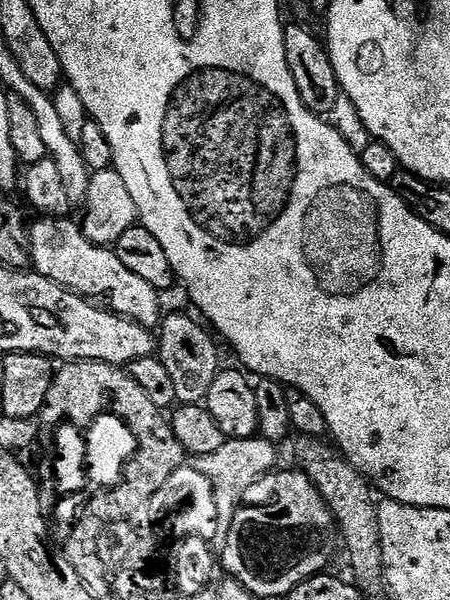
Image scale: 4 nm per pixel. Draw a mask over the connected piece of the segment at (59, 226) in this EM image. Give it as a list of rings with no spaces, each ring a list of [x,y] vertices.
[[[39,216],[30,223],[31,261],[34,273],[52,278],[74,294],[82,294],[91,300],[94,294],[108,294],[111,297],[110,309],[122,318],[131,318],[145,327],[155,328],[160,325],[160,291],[154,290],[141,276],[129,272],[125,264],[115,254],[114,249],[98,246],[83,235],[83,227],[78,221],[71,222],[70,217],[52,218]]]

